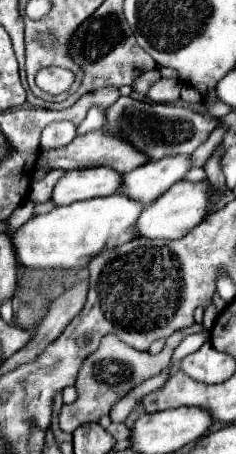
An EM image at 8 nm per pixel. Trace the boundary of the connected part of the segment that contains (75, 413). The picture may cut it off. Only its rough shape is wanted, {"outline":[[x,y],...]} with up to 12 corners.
{"outline":[[202,324],[174,332],[160,354],[106,334],[82,362],[78,400],[60,428],[98,422],[144,380],[170,366],[172,352]]}

